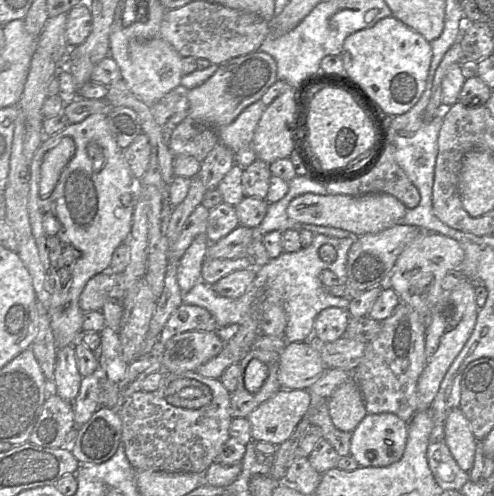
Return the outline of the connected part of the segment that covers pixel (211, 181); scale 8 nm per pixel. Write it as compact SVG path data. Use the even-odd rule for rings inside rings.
M218 142L201 163L198 177L206 190L217 189L218 184L235 164L235 154Z

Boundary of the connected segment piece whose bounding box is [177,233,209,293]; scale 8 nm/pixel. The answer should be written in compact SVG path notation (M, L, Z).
M199 234L179 259L177 282L183 293L189 291L201 280L201 269L208 246L209 240L206 234Z

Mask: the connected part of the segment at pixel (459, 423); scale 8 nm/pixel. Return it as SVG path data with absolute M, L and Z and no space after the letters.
M460 408L450 411L444 425L445 441L458 466L470 472L474 464L478 441L469 421Z

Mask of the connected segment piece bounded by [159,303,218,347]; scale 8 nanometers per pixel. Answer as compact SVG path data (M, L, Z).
M181 304L171 314L159 336L160 347L163 347L173 336L187 331L212 331L218 329L214 316L205 308Z

